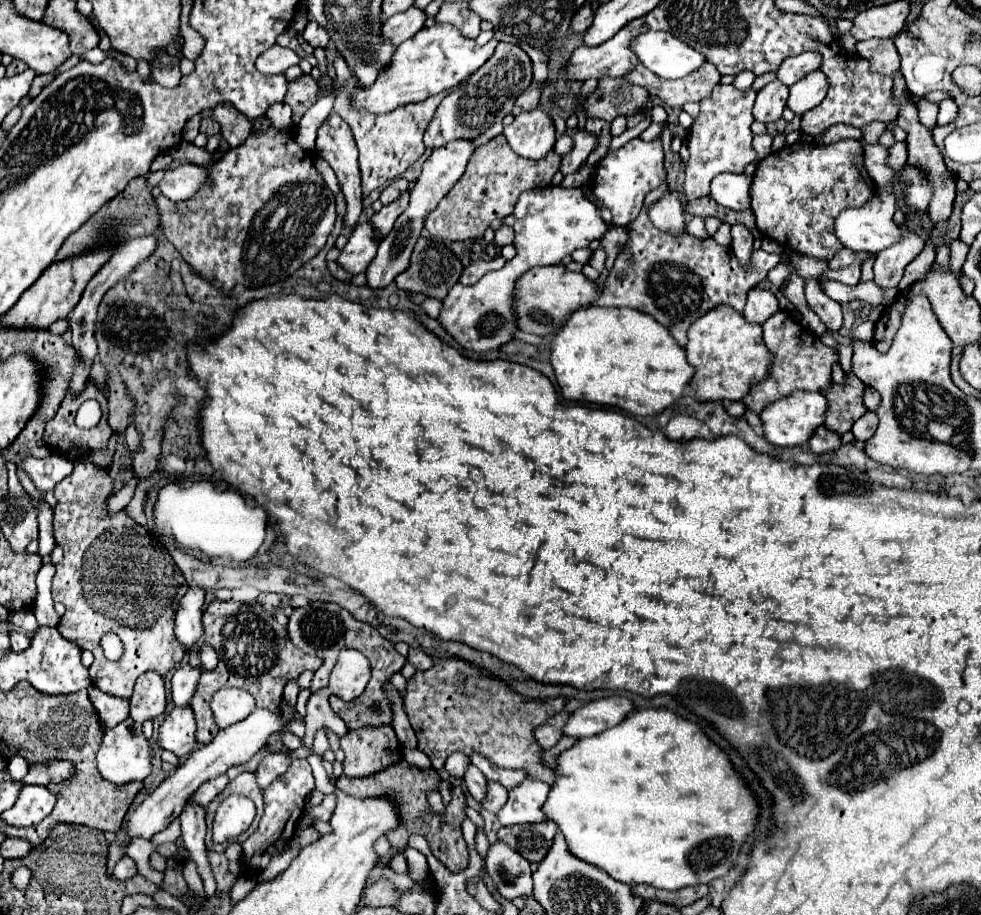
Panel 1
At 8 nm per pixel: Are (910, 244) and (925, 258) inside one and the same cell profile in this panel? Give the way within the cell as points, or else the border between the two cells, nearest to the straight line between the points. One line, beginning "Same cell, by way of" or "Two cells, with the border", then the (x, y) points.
Two cells, with the border (897, 288), (904, 277), (906, 266), (922, 252), (927, 243)

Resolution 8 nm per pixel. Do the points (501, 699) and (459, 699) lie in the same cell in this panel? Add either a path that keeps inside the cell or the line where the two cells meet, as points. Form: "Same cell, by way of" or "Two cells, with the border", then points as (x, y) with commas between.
Same cell, by way of (481, 704)

